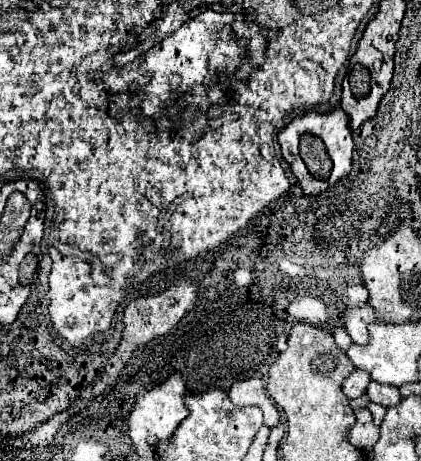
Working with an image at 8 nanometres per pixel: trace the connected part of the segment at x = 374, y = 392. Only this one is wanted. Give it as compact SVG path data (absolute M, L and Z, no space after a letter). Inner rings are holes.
M374 381L368 383L366 395L370 397L370 401L380 403L380 405L384 405L384 407L390 407L392 403L398 403L398 399L400 399L398 387L392 387L392 385L380 385L380 383L374 383Z

